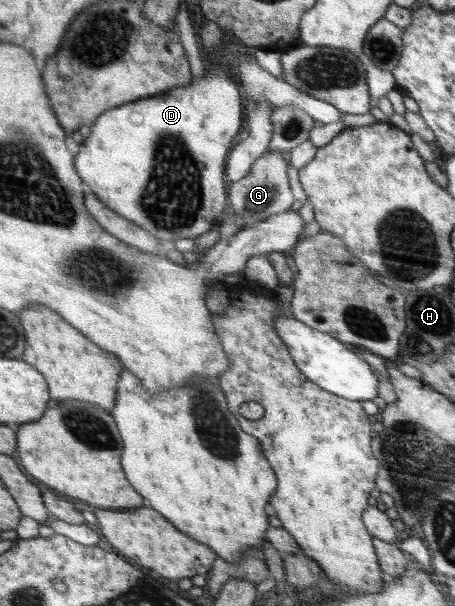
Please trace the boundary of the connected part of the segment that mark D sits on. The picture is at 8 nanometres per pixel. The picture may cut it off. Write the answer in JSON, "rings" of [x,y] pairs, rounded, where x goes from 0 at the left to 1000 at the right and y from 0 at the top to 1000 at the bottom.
{"rings":[[[470,106],[462,116],[453,117],[444,130],[422,134],[413,140],[382,145],[374,152],[365,152],[338,162],[299,165],[284,172],[231,183],[215,191],[209,206],[200,208],[200,221],[185,228],[185,234],[171,239],[171,266],[163,266],[163,272],[171,276],[171,285],[180,295],[198,305],[198,312],[231,335],[244,347],[251,347],[268,358],[284,360],[286,365],[299,366],[314,373],[338,391],[360,398],[387,398],[389,394],[431,394],[446,384],[457,384],[466,378],[466,371],[479,365],[479,358],[488,355],[492,342],[497,342],[497,315],[492,315],[492,269],[497,269],[497,256],[505,246],[510,229],[523,223],[527,206],[532,206],[532,173],[527,173],[527,147],[519,140],[514,120],[505,114],[505,107]]]}

